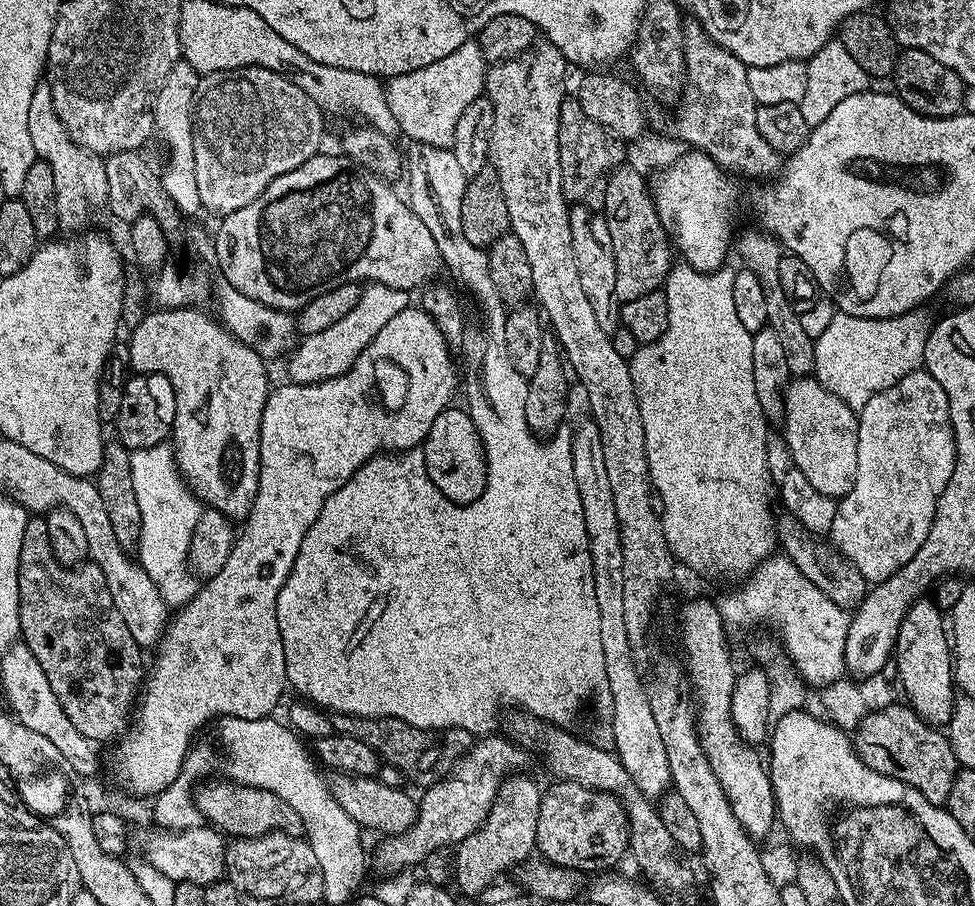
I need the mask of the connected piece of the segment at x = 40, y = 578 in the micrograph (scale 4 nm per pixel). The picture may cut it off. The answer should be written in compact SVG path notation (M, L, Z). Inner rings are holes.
M40 514L29 515L26 530L22 530L22 550L18 558L18 598L20 599L22 643L28 647L30 654L34 654L34 658L38 658L38 666L42 666L42 670L46 670L46 678L54 690L54 698L58 698L58 706L62 706L62 710L66 710L66 718L70 718L70 722L74 722L75 728L94 742L112 739L115 741L123 736L128 730L130 713L137 703L138 693L141 691L142 681L146 676L146 660L144 664L143 658L140 657L142 649L138 642L134 642L130 630L126 630L126 622L122 622L122 614L118 614L118 606L114 606L114 598L110 598L110 590L106 590L106 578L102 575L102 570L97 564L91 562L75 566L58 562L58 558L54 558L54 550L50 546L50 534L46 530L46 519Z

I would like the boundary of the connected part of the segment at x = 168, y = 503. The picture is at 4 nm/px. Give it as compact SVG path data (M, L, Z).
M171 443L150 446L131 455L130 470L133 471L135 497L142 516L138 563L158 586L164 603L179 610L192 601L198 587L197 577L190 574L188 567L188 551L202 505L180 475Z

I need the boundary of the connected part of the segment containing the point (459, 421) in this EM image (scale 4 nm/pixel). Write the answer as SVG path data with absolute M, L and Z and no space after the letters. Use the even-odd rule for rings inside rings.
M456 407L444 408L442 414L434 418L422 447L428 477L430 482L434 482L437 492L455 504L469 504L479 498L486 486L488 463L475 419Z

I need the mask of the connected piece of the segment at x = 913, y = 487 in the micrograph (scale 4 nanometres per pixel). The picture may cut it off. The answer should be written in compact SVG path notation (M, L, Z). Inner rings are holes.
M926 370L906 374L894 386L882 390L858 412L858 474L854 486L839 497L830 543L837 553L868 582L890 578L926 542L938 498L954 474L956 439L950 422L946 390Z

